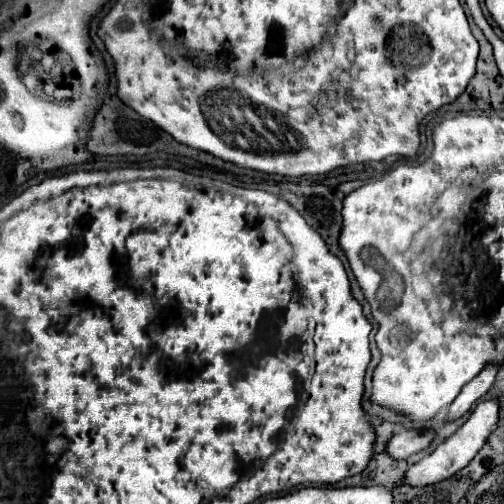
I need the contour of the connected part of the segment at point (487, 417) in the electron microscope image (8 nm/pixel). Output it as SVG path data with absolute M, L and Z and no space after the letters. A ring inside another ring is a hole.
M490 398L490 400L480 402L474 408L474 412L470 414L470 418L446 442L442 442L430 456L422 458L418 464L414 464L406 472L406 482L412 484L412 486L434 484L434 482L440 482L440 480L446 480L446 478L454 476L458 470L468 466L474 460L474 456L480 452L480 448L484 448L484 444L488 442L488 436L498 426L498 412L500 412L500 400L498 398Z

